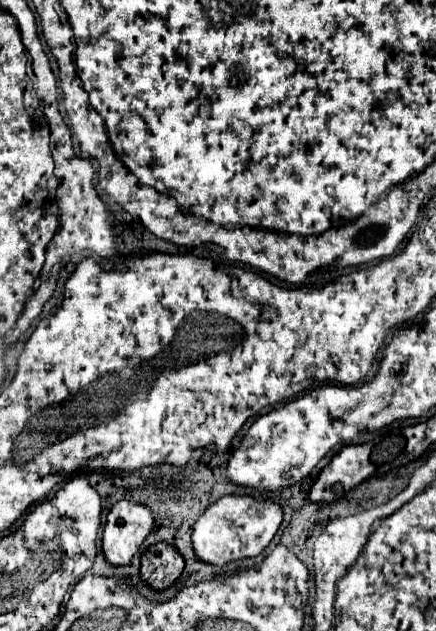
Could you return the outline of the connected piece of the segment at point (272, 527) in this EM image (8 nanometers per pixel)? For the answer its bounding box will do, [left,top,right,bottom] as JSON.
[192,495,282,565]

